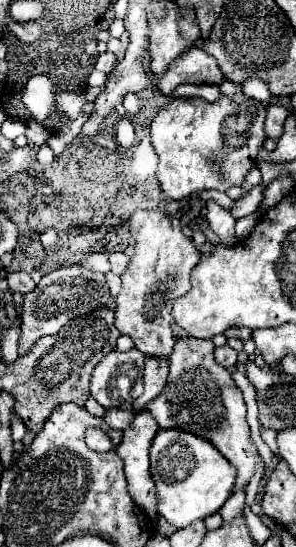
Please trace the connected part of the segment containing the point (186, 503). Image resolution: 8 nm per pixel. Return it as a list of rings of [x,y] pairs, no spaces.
[[[160,430],[152,440],[150,474],[156,484],[156,512],[176,528],[186,528],[194,520],[218,512],[230,498],[236,480],[236,468],[224,462],[210,442],[178,430]]]

